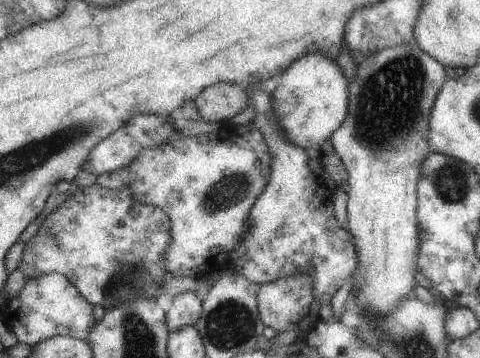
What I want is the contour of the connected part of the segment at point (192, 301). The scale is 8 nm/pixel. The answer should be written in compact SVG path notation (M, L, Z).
M194 291L177 294L165 314L165 325L170 333L193 325L200 316L203 302Z

